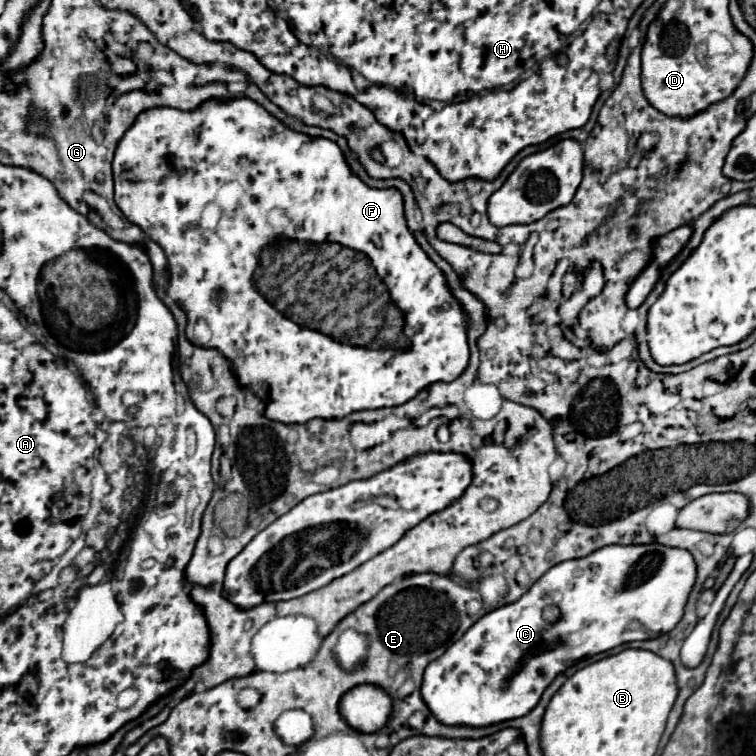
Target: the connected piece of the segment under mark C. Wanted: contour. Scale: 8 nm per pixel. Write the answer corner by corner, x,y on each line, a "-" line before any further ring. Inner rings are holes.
648,543
648,545
608,545
608,547
602,547
602,549
586,555
586,557
582,557
582,559
572,559
572,561
558,563
550,571
546,571
516,603
510,603
510,605
504,605
504,607
498,607
498,609
486,613
454,645
450,645
450,649
446,649
446,653
440,659
432,661
426,667
426,671
424,671
420,695
422,695
424,703
428,705
430,713
434,713
434,717
440,723
444,723
444,725
488,727
488,725
496,725
496,723
510,721
510,719
516,719
516,717
524,717
526,713
530,713
536,707
536,703
540,701
544,689
556,679
556,675
564,673
576,661
580,661
584,657
592,657
592,655
604,653
604,651
610,651
610,649
614,649
618,645
624,645
624,643
630,643
630,641
654,639
660,633
668,633
670,629
674,629
678,625
678,621
682,619
686,601
688,601
688,595
690,595
694,583
696,583
696,563
694,563
692,553
686,551
686,549
666,547
666,545
660,545
660,543
-
548,607
556,607
558,609
558,617
556,619
544,617
544,611

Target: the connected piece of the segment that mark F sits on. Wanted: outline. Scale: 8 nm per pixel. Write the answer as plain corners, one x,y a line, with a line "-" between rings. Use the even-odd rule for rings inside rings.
248,97
226,101
208,99
192,111
174,107
142,111
116,145
112,173
114,201
118,209
166,253
170,277
168,295
188,317
188,341
200,345
194,337
194,325
198,319
204,319
212,331
212,339
206,347
220,349
230,361
238,385
266,403
264,415
268,419
292,425
308,423
310,419
342,419
362,409
396,407
416,397
418,391
434,381
454,381
466,369
470,357
466,343
466,315
452,297
442,271
428,259
408,231
402,193
398,189
372,189
362,183
350,171
334,141
308,137
290,129
-
274,207
282,207
288,213
292,221
290,227
272,229
266,223
266,213
-
280,239
340,243
368,255
376,273
386,283
394,305
404,313
408,347
348,347
278,313
256,287
248,283
248,277
254,275
262,249
268,249

